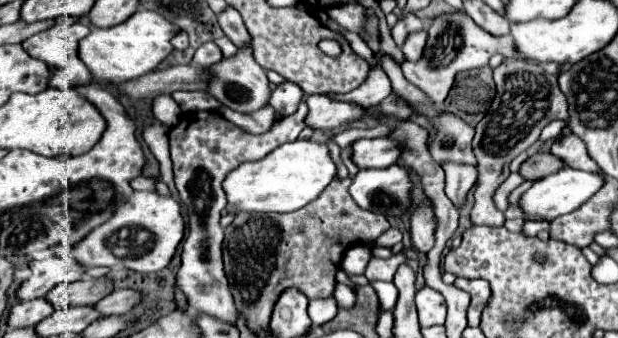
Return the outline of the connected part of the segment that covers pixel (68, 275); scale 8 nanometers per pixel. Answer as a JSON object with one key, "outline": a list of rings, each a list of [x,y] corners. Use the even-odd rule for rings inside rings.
{"outline":[[[53,255],[45,261],[31,261],[31,271],[33,275],[17,291],[17,297],[21,301],[45,297],[51,287],[57,287],[59,283],[79,281],[83,277],[83,267],[73,257],[59,255]]]}

